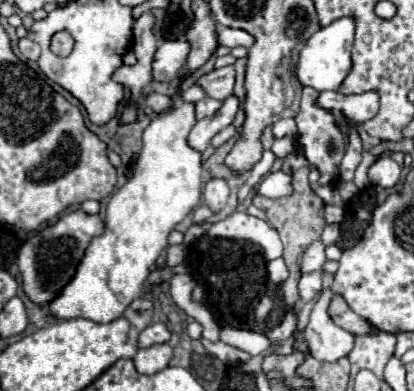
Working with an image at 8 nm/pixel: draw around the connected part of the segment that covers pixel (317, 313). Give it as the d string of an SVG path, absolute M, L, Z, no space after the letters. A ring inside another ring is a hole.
M330 289L321 293L317 304L313 306L309 324L303 332L311 356L321 362L335 362L347 356L353 348L353 334L335 326L326 312L333 296Z

